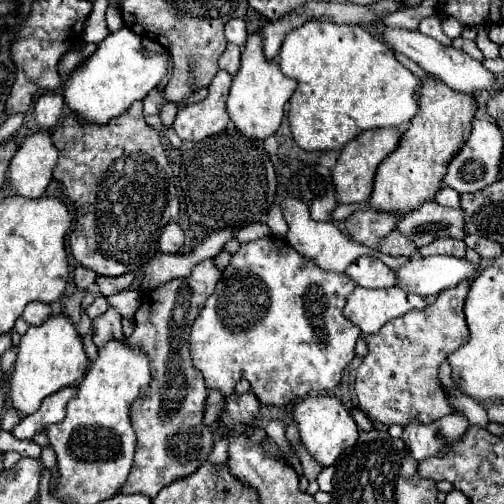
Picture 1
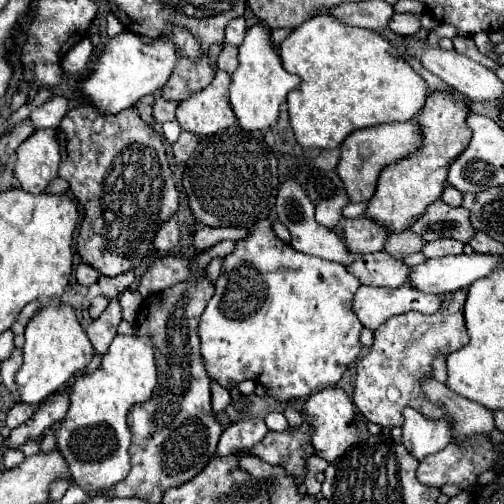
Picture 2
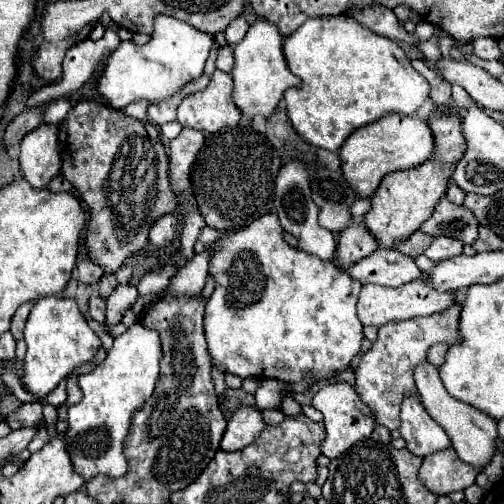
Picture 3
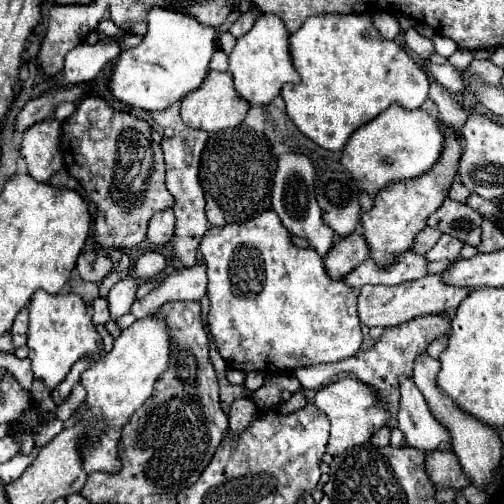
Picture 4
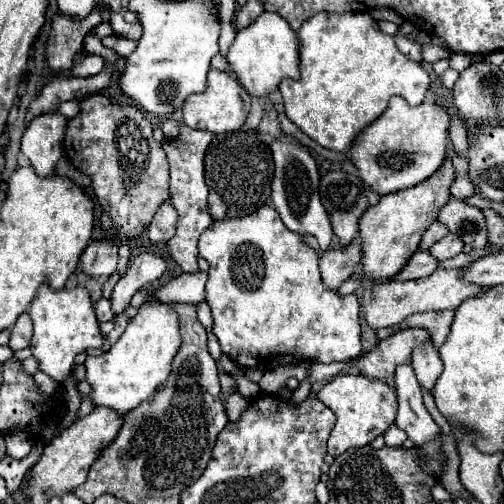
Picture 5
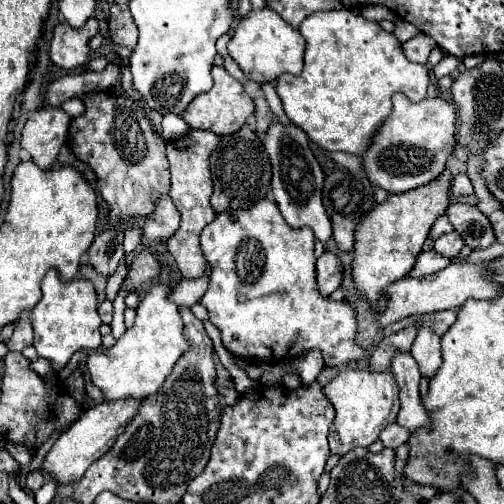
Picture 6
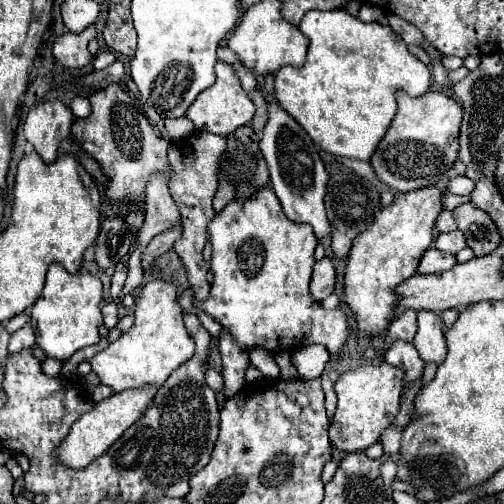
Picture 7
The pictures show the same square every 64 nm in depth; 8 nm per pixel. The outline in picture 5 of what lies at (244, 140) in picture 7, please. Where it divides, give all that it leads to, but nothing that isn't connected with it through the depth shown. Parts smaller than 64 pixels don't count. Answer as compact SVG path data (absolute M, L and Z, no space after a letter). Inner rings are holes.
M242 126L238 132L214 136L204 162L206 162L206 184L210 188L208 204L214 220L244 216L270 200L274 162L268 144L260 140L256 130Z

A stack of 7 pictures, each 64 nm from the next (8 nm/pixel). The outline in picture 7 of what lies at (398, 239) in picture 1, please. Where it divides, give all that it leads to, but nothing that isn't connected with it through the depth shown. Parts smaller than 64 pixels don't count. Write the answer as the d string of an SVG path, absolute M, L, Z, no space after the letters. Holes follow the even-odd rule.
M442 210L440 216L436 218L436 228L440 232L454 232L456 230L456 218L452 210Z

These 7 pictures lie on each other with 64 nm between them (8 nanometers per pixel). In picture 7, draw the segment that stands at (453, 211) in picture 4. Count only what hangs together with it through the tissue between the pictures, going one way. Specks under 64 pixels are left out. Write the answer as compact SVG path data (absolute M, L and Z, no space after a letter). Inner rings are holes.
M470 202L460 204L454 212L456 212L458 230L464 232L464 238L476 256L486 256L498 248L502 236L498 226L486 212L474 208L474 204Z

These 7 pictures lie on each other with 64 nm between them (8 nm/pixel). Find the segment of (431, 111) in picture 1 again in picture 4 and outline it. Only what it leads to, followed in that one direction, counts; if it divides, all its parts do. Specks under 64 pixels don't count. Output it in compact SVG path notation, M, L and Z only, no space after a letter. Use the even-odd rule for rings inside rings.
M446 130L446 142L444 152L432 168L432 172L426 172L424 176L418 176L416 180L408 180L404 184L392 184L392 188L384 188L384 192L378 192L374 198L374 206L362 214L362 236L370 248L370 260L378 266L392 266L396 258L404 252L408 252L418 236L420 230L426 228L428 218L440 208L440 204L448 198L448 190L458 174L458 160L462 156L460 142L452 136L452 130Z

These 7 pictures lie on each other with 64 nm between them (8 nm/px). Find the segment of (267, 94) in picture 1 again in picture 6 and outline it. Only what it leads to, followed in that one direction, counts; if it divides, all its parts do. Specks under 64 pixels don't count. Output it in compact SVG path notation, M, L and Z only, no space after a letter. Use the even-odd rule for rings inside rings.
M264 6L262 10L248 12L236 26L232 40L228 42L228 54L238 62L238 66L244 70L244 74L262 84L276 80L280 74L300 74L304 64L304 50L306 40L298 30L294 30L290 24L286 24L278 12Z

